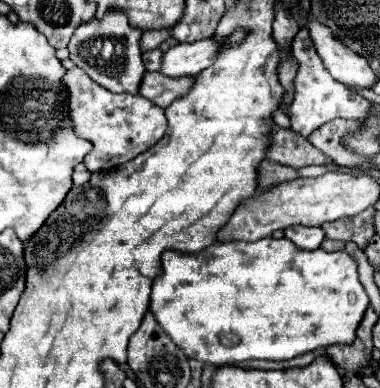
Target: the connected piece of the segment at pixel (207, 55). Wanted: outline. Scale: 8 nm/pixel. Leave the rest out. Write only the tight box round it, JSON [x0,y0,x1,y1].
[161,28,249,78]

